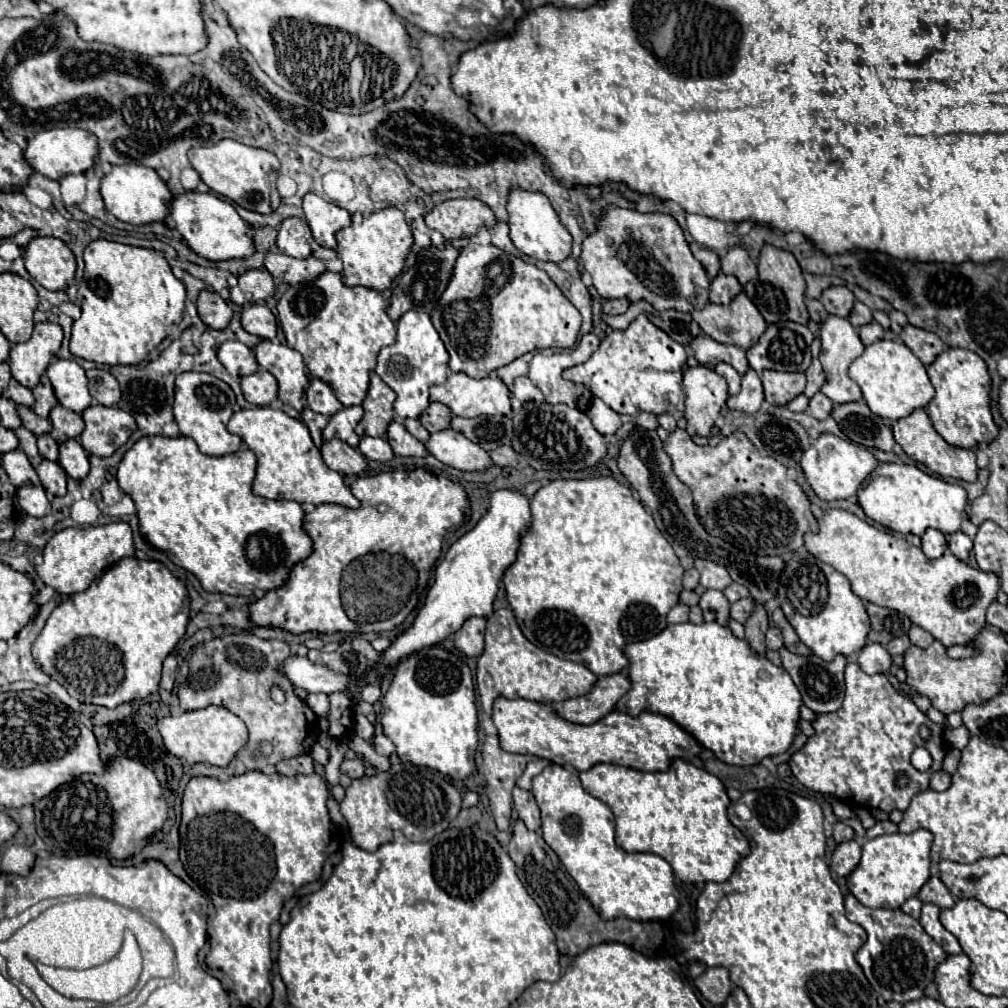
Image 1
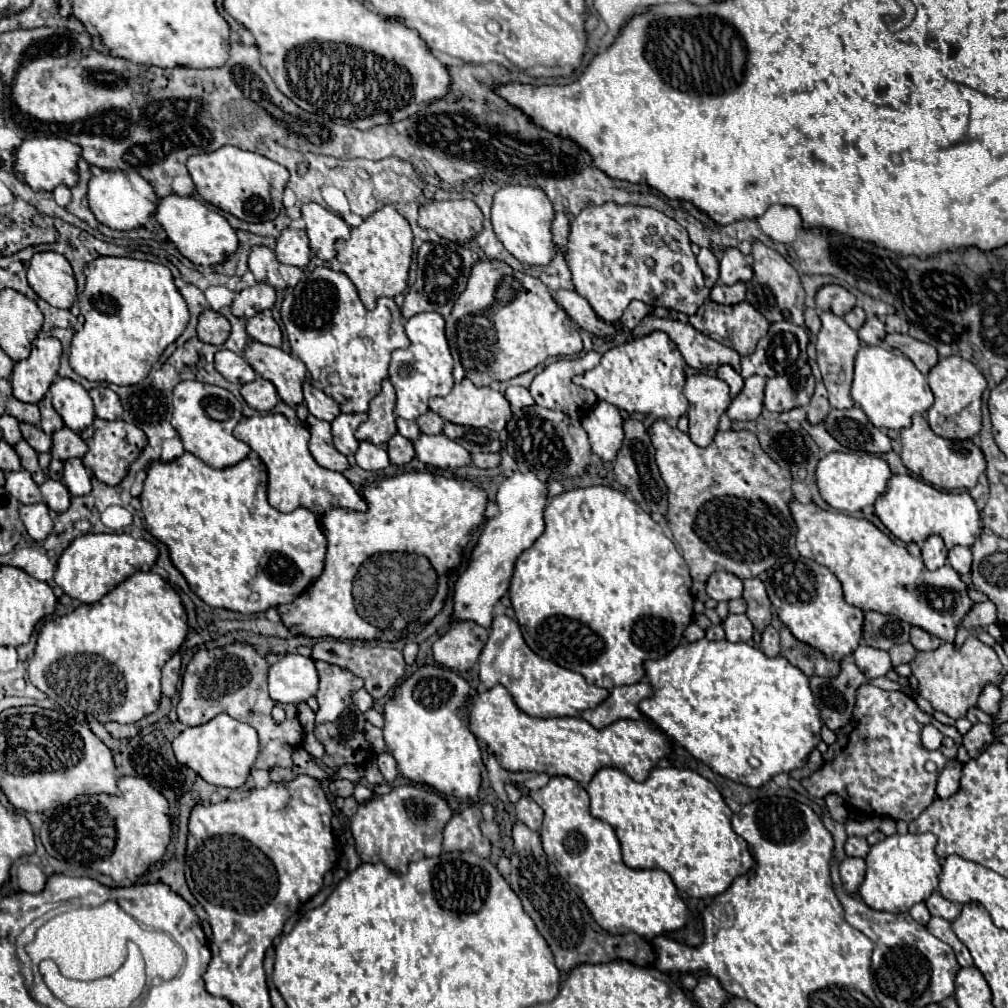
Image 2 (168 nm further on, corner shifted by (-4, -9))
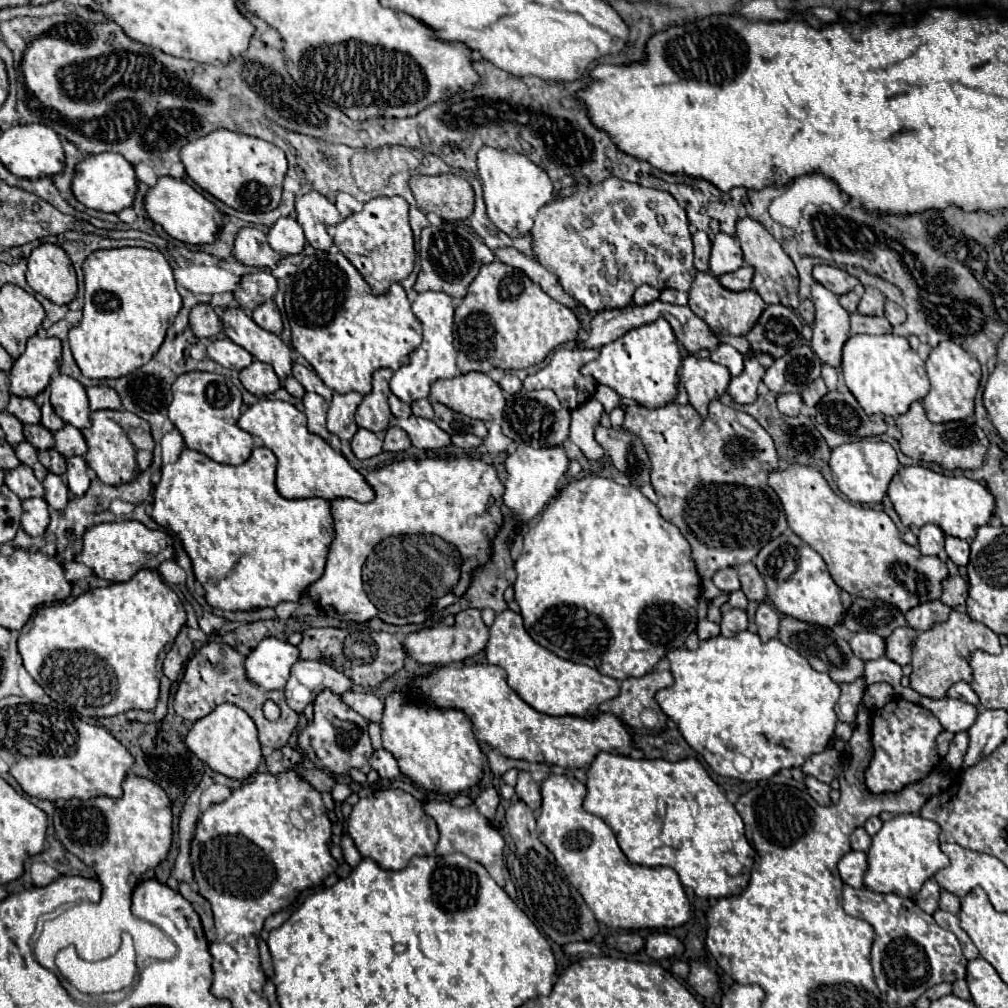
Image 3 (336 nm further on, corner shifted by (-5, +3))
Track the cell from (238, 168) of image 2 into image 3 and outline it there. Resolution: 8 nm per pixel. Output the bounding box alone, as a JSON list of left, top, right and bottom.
[181,130,287,212]

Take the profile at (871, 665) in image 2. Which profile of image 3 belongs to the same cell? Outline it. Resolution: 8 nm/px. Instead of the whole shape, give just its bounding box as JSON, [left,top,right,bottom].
[849,632,885,662]

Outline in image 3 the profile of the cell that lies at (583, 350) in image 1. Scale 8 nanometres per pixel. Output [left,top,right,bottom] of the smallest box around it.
[523,348,599,410]

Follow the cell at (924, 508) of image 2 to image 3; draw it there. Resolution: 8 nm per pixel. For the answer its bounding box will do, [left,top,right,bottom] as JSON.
[887,466,995,540]

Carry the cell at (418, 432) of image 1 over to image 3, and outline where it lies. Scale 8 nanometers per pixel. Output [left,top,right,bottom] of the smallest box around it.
[389,394,411,418]

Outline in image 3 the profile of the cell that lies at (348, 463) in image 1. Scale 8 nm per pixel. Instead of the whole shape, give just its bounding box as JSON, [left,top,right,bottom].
[303,392,329,440]

